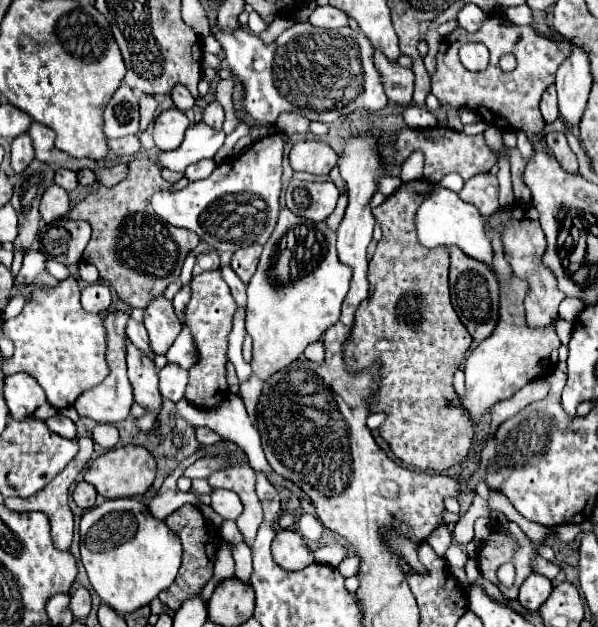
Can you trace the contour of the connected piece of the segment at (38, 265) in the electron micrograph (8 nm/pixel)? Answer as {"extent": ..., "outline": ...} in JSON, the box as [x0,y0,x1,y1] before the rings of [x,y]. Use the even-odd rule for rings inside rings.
{"extent":[16,249,46,285],"outline":[[[32,249],[26,251],[22,269],[20,269],[18,277],[16,277],[16,285],[18,285],[18,283],[32,283],[34,277],[36,277],[36,273],[44,271],[44,263],[46,263],[44,253],[40,253],[40,251],[32,251]]]}

